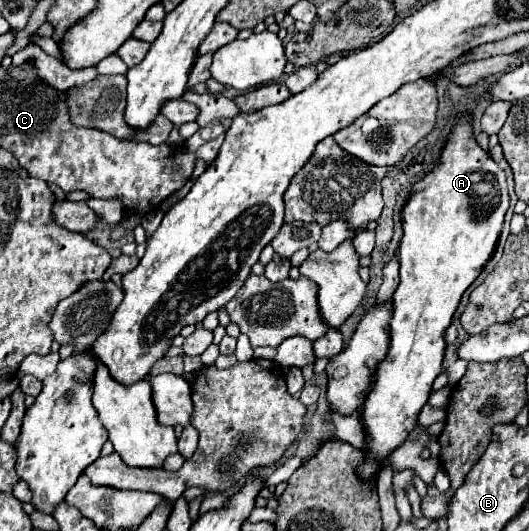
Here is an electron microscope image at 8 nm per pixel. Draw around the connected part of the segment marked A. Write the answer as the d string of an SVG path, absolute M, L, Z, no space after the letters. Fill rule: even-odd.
M471 112L457 114L457 124L453 126L437 166L425 174L423 180L415 182L411 196L407 198L401 210L403 238L399 244L401 260L401 284L393 294L393 320L391 320L391 348L377 366L375 386L369 392L369 398L361 406L361 420L367 430L367 454L365 464L361 464L359 476L373 478L379 474L381 464L387 460L387 454L407 440L407 434L417 426L417 412L427 404L433 380L443 372L443 352L445 340L443 332L449 328L451 318L459 306L463 292L477 280L485 262L493 256L497 238L501 234L503 216L509 208L509 194L505 184L505 174L497 162L481 150L475 140L471 126Z

